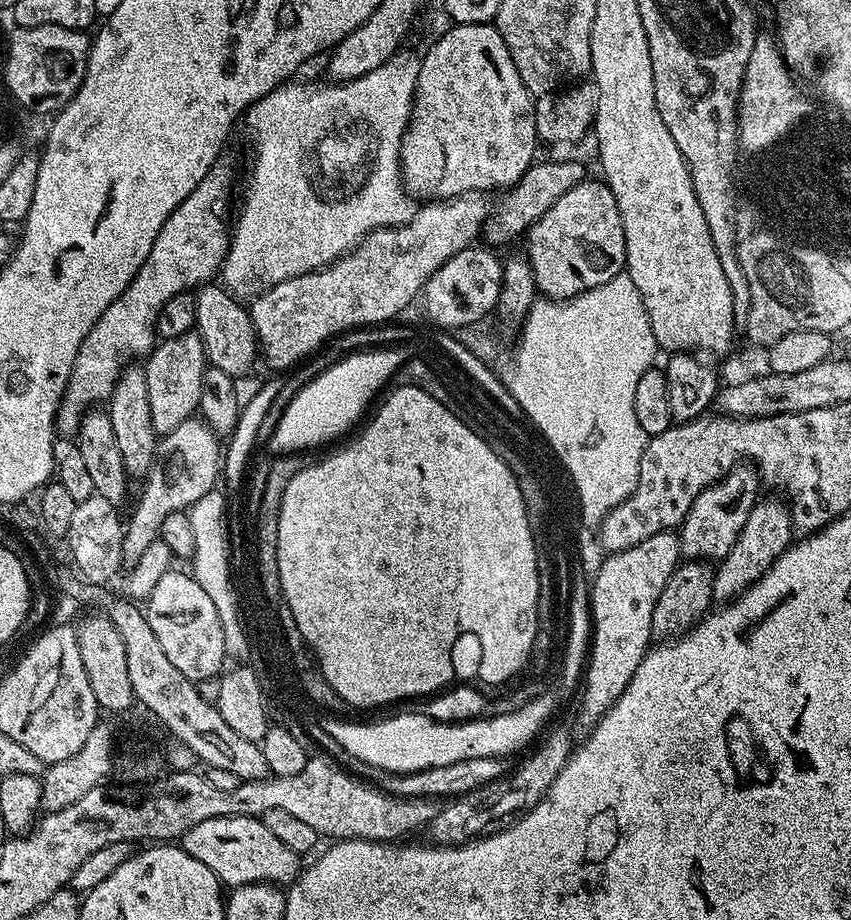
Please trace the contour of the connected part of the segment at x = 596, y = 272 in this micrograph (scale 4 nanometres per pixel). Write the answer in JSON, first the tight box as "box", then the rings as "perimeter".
{"box":[526,178,626,300],"perimeter":[[[585,178],[581,184],[574,186],[538,222],[534,222],[526,233],[526,253],[536,280],[536,290],[541,297],[549,300],[573,300],[583,292],[594,290],[616,276],[626,268],[626,234],[622,214],[618,210],[618,202],[603,179]]]}

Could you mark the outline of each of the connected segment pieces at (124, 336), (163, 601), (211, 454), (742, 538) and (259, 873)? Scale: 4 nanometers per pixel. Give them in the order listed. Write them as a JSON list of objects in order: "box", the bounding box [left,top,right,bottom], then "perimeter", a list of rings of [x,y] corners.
[{"box":[56,162,232,434],"perimeter":[[[217,162],[206,174],[206,178],[202,178],[202,182],[198,182],[194,191],[173,210],[170,218],[166,218],[166,226],[162,226],[158,238],[154,238],[154,246],[150,246],[150,254],[146,258],[142,270],[138,270],[138,274],[130,282],[127,290],[113,304],[106,306],[102,318],[98,318],[98,322],[94,322],[94,326],[90,330],[90,334],[86,334],[82,346],[78,346],[78,354],[72,363],[72,373],[68,379],[68,385],[64,391],[64,397],[60,400],[60,409],[56,411],[57,433],[75,434],[79,432],[80,419],[83,418],[84,413],[89,411],[89,408],[103,405],[110,400],[120,372],[123,371],[125,365],[133,358],[144,358],[151,353],[158,340],[156,319],[162,306],[166,306],[166,302],[170,302],[170,298],[174,298],[174,294],[187,292],[209,283],[215,277],[212,275],[215,272],[217,275],[223,269],[224,259],[228,256],[230,239],[228,195],[232,192],[232,168],[224,163]]]},{"box":[146,570,225,680],"perimeter":[[[169,570],[162,574],[158,586],[154,586],[147,598],[146,615],[150,630],[154,630],[158,642],[162,642],[166,658],[170,658],[170,662],[174,662],[174,666],[178,666],[188,680],[211,680],[219,677],[225,667],[222,622],[218,618],[218,610],[214,610],[214,602],[210,602],[210,594],[198,586],[195,576],[187,571],[176,571]]]},{"box":[121,418,222,569],"perimeter":[[[200,418],[182,422],[182,426],[159,437],[156,452],[147,475],[143,477],[144,489],[132,508],[132,517],[127,517],[124,537],[121,542],[121,565],[130,569],[146,554],[150,542],[161,539],[163,522],[170,514],[183,512],[189,506],[200,503],[209,495],[216,480],[222,476],[222,444],[210,425]]]},{"box":[712,499,794,602],"perimeter":[[[757,499],[756,505],[750,510],[750,518],[734,541],[734,546],[724,556],[724,559],[715,565],[712,587],[712,598],[716,602],[727,602],[734,600],[766,574],[770,566],[780,555],[793,543],[794,529],[792,527],[792,513],[789,505],[783,499],[776,500]]]},{"box":[178,816,302,889],"perimeter":[[[255,816],[206,818],[206,822],[198,822],[198,826],[186,830],[178,844],[190,858],[198,858],[202,866],[210,866],[221,885],[229,889],[243,884],[288,886],[302,871],[301,853],[289,850],[279,838],[274,838],[263,819]]]}]

